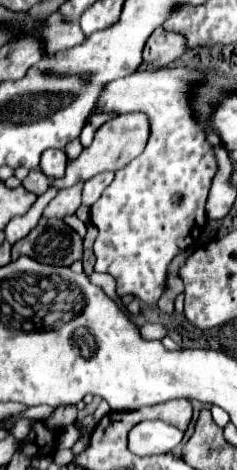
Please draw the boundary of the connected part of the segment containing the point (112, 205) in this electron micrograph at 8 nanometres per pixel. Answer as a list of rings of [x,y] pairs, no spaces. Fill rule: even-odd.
[[[157,69],[157,71],[137,71],[133,77],[117,79],[105,87],[105,93],[101,93],[101,101],[97,101],[97,109],[93,113],[105,113],[105,111],[141,111],[147,113],[151,121],[153,141],[147,143],[145,151],[133,159],[127,167],[119,169],[115,173],[113,183],[103,191],[103,195],[91,205],[91,223],[99,229],[99,235],[95,239],[95,271],[109,273],[117,287],[115,293],[121,295],[135,295],[145,303],[157,303],[159,297],[165,291],[165,277],[167,277],[167,265],[171,259],[191,247],[199,237],[207,223],[205,213],[205,201],[213,183],[213,177],[217,173],[217,159],[213,153],[213,147],[207,143],[207,135],[203,125],[197,121],[195,111],[191,107],[191,93],[193,89],[203,81],[199,71],[191,69]]]

